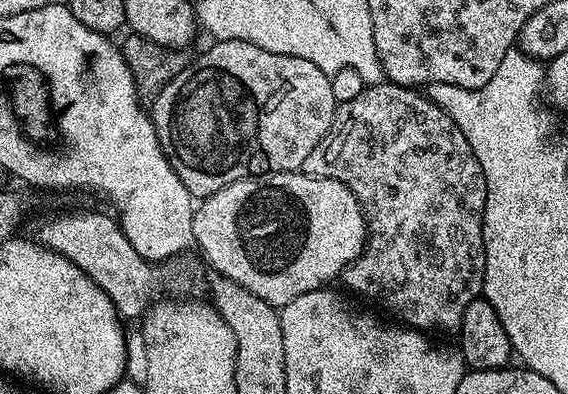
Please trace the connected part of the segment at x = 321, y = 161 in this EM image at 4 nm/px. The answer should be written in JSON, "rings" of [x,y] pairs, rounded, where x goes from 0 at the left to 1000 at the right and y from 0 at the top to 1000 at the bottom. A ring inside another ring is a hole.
{"rings":[[[674,203],[664,218],[644,218],[630,244],[620,244],[620,254],[595,259],[588,272],[588,312],[581,317],[581,335],[572,360],[556,365],[549,376],[542,406],[535,406],[530,439],[551,452],[583,452],[599,467],[606,467],[627,497],[627,508],[637,530],[637,546],[644,553],[644,627],[637,647],[616,668],[602,688],[600,713],[609,713],[611,739],[625,736],[637,756],[653,756],[665,777],[688,787],[702,820],[722,832],[734,832],[745,843],[757,838],[799,838],[813,825],[817,782],[833,756],[849,746],[849,713],[852,711],[852,619],[849,617],[849,551],[856,536],[856,449],[849,442],[845,416],[838,406],[838,386],[831,386],[831,365],[817,355],[817,335],[741,226],[720,218],[699,218],[685,203]]]}

